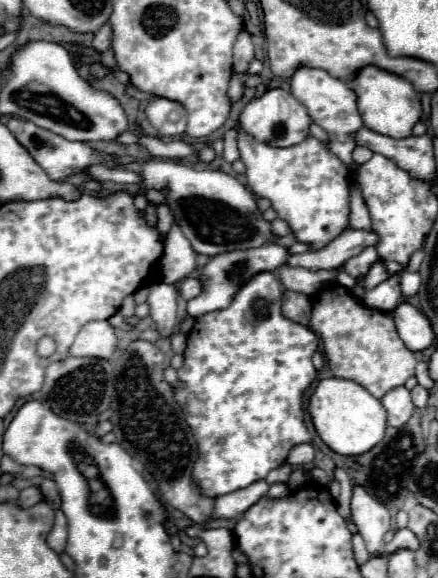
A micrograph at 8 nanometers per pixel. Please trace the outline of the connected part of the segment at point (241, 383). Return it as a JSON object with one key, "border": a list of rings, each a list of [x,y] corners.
{"border":[[[259,272],[255,274],[251,280],[247,280],[233,296],[231,304],[223,310],[215,310],[215,312],[207,312],[203,316],[199,316],[195,320],[195,326],[193,330],[189,332],[189,338],[187,338],[187,350],[183,354],[185,362],[183,366],[177,370],[179,378],[185,382],[183,388],[177,388],[175,390],[175,400],[181,404],[183,412],[185,412],[185,420],[191,428],[191,432],[195,434],[195,440],[197,440],[197,446],[199,446],[199,460],[195,462],[195,482],[199,484],[201,492],[205,496],[221,496],[221,494],[227,494],[227,492],[233,492],[233,490],[239,490],[239,488],[245,488],[257,480],[263,480],[273,468],[281,466],[289,454],[289,450],[295,446],[295,444],[301,444],[301,442],[311,442],[311,434],[303,422],[303,410],[301,410],[301,396],[303,392],[309,388],[309,384],[315,380],[315,366],[311,362],[311,356],[313,352],[317,350],[319,346],[319,336],[309,330],[307,326],[301,326],[289,318],[285,318],[281,314],[281,296],[283,296],[283,284],[279,282],[279,278],[273,274],[273,272]]]}

